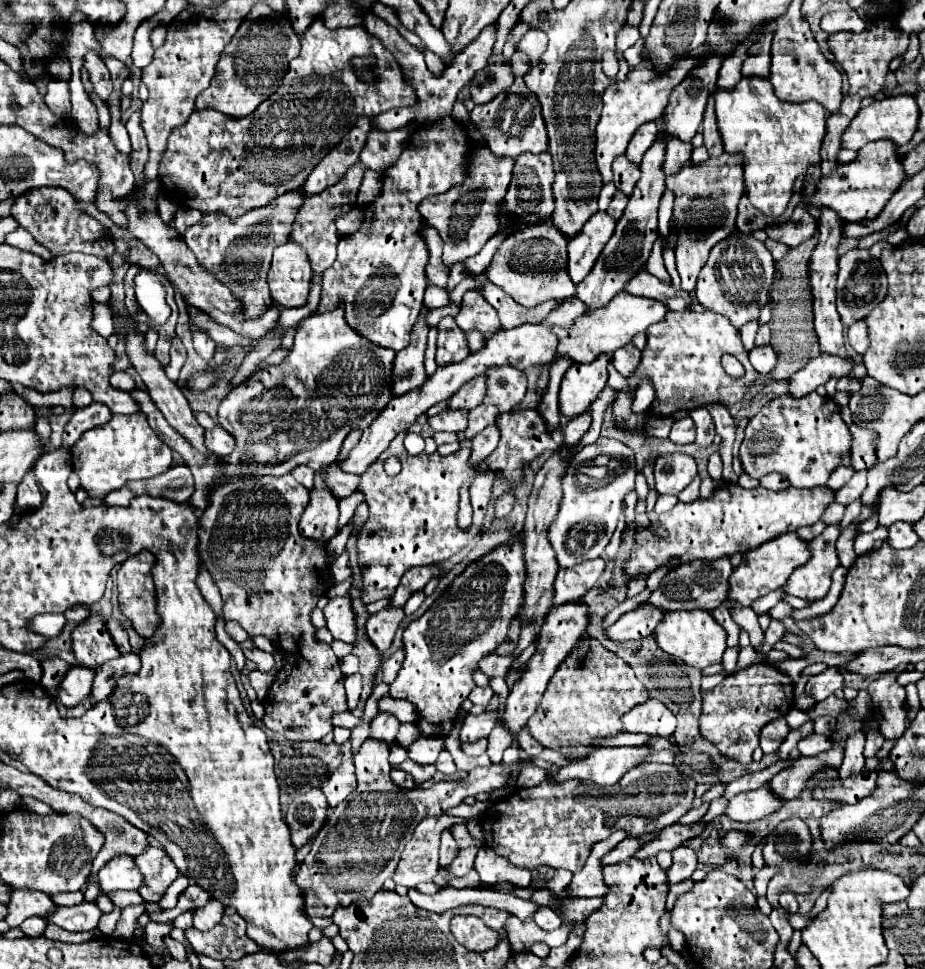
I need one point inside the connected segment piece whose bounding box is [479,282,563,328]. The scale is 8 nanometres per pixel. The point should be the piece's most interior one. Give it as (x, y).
(511, 315)

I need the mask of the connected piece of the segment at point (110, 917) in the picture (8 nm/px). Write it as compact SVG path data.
M115 906L114 910L109 914L103 914L99 920L97 928L103 935L111 936L116 928L121 915L121 908Z

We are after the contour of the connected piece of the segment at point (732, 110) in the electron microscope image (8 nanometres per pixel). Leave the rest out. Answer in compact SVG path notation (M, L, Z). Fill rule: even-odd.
M755 76L741 78L733 88L717 86L713 98L725 152L743 154L749 202L767 216L783 214L793 196L795 178L819 164L819 148L825 136L829 112L817 102L783 102L775 98L769 80Z

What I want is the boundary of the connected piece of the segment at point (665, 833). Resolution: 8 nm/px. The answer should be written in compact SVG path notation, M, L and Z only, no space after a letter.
M693 822L693 824L671 824L667 828L663 828L659 832L659 836L647 844L643 844L637 852L635 858L653 858L663 850L675 850L679 848L683 842L701 836L701 832L705 830L707 822Z

